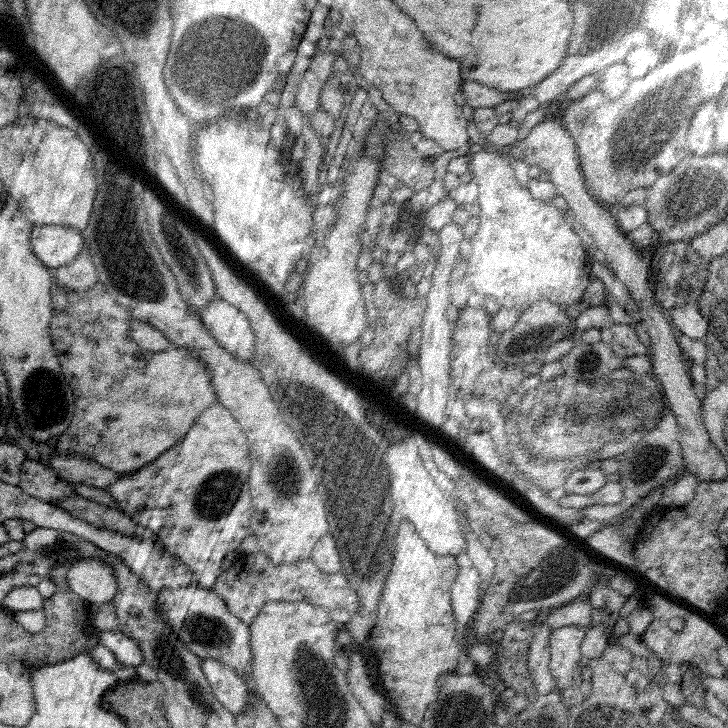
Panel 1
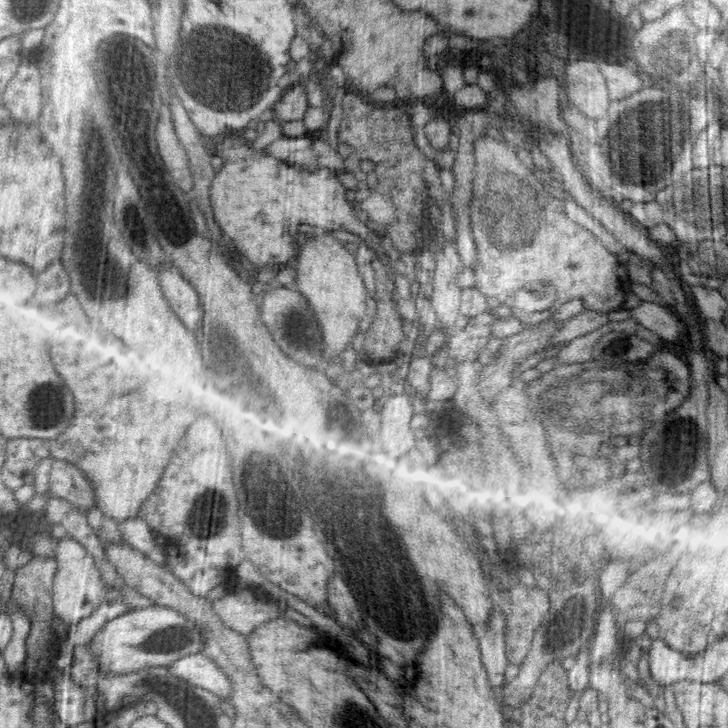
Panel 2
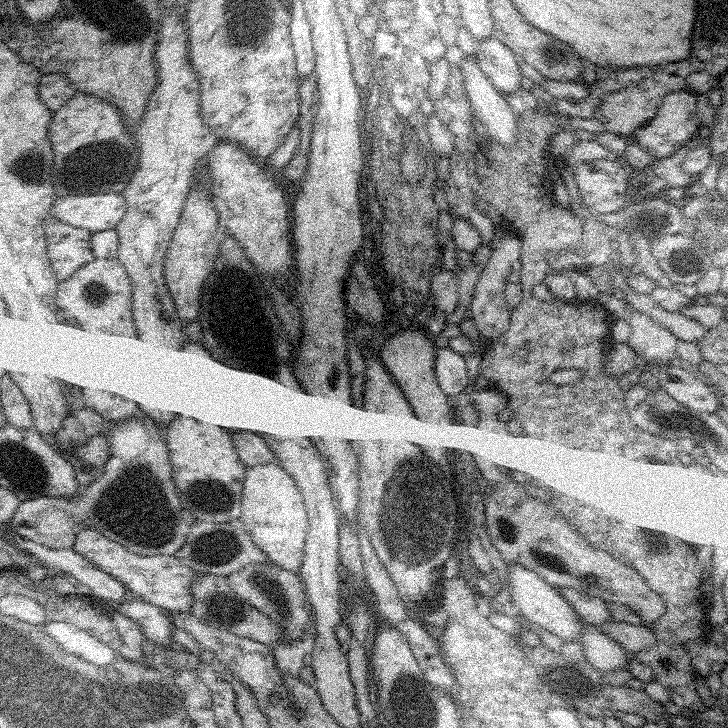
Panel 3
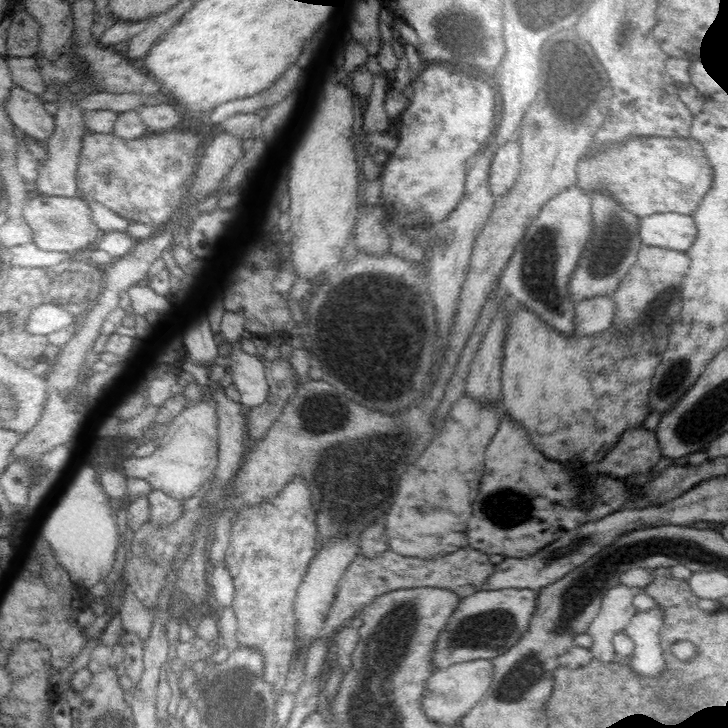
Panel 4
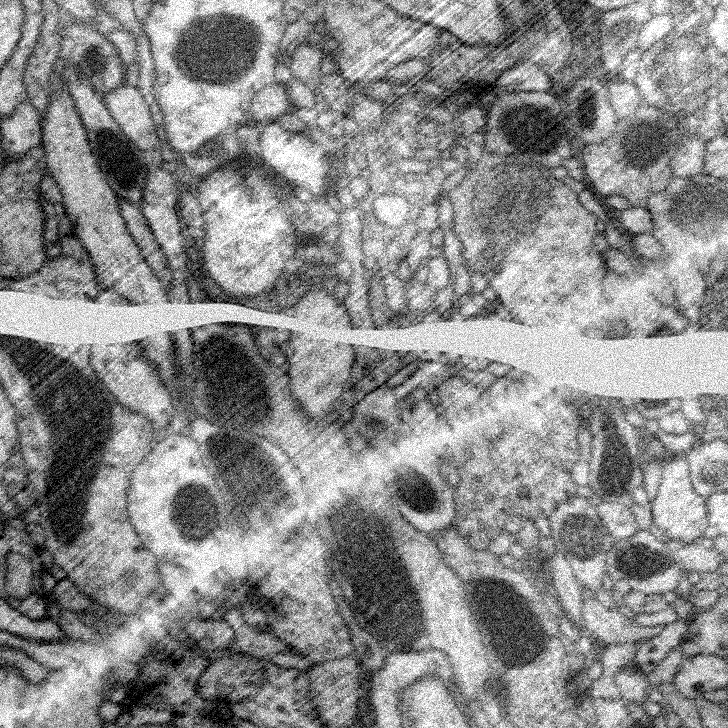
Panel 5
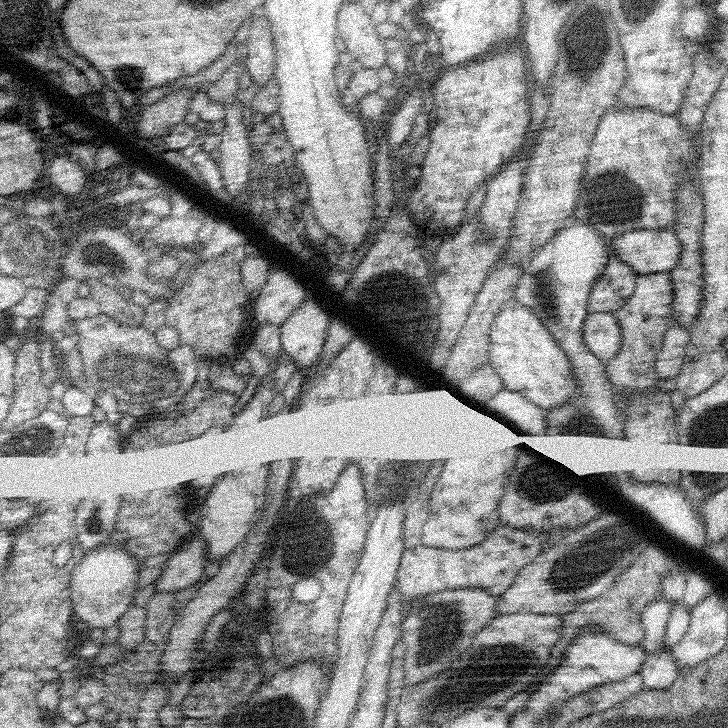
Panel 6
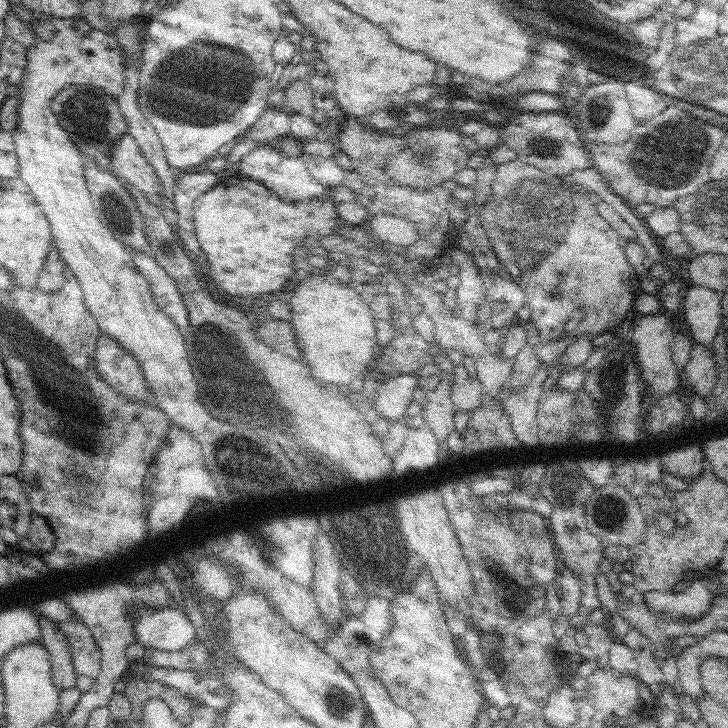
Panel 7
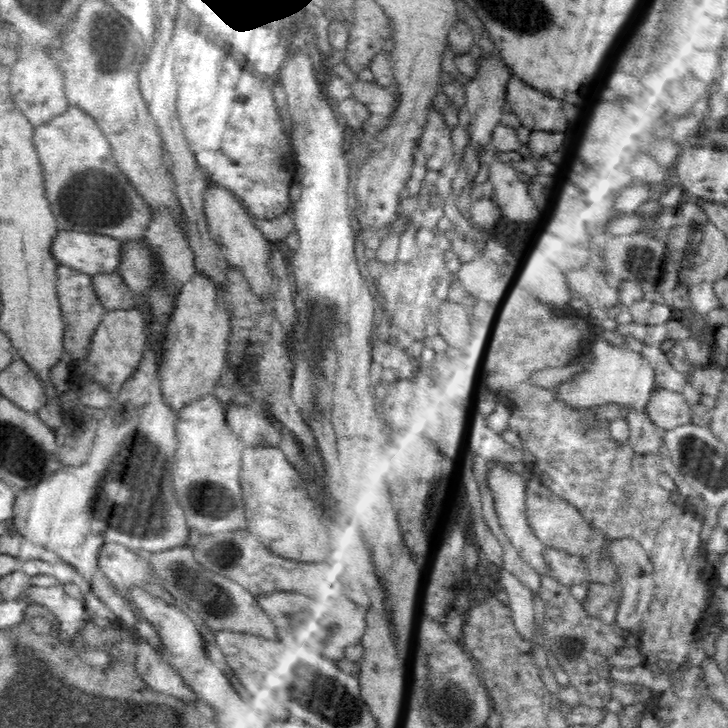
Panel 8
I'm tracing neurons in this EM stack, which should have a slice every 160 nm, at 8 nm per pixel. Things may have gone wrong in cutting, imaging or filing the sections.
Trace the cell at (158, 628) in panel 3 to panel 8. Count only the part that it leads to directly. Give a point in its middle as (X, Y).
(124, 496)

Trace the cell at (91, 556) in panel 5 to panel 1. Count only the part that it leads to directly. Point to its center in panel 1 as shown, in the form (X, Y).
(136, 406)

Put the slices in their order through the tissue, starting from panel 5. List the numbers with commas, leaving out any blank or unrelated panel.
5, 7, 2, 1, 4, 6, 8, 3

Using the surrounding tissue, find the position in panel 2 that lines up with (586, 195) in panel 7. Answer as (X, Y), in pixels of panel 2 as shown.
(562, 189)

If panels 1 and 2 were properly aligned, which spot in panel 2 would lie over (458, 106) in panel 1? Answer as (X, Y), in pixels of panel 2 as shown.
(435, 56)

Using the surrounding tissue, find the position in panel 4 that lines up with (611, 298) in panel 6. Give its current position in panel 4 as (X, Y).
(607, 270)

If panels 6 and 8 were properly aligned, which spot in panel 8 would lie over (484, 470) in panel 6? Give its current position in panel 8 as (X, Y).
(263, 487)

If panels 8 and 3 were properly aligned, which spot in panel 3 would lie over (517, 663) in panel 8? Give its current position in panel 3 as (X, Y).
(499, 689)

